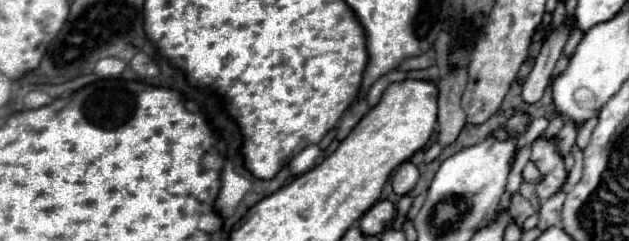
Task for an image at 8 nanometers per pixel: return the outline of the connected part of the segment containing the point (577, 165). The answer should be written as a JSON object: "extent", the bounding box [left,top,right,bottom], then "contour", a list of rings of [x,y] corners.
{"extent":[567,144,583,184],"contour":[[[574,144],[571,153],[574,157],[574,166],[567,176],[567,181],[571,184],[577,184],[583,173],[583,152]]]}

